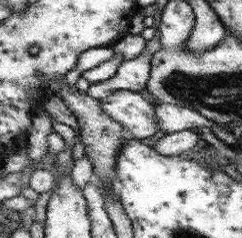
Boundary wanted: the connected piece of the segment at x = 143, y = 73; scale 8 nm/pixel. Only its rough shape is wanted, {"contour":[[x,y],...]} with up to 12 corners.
{"contour":[[159,27],[135,59],[123,61],[113,78],[87,93],[101,100],[119,89],[139,93],[162,49]]}

